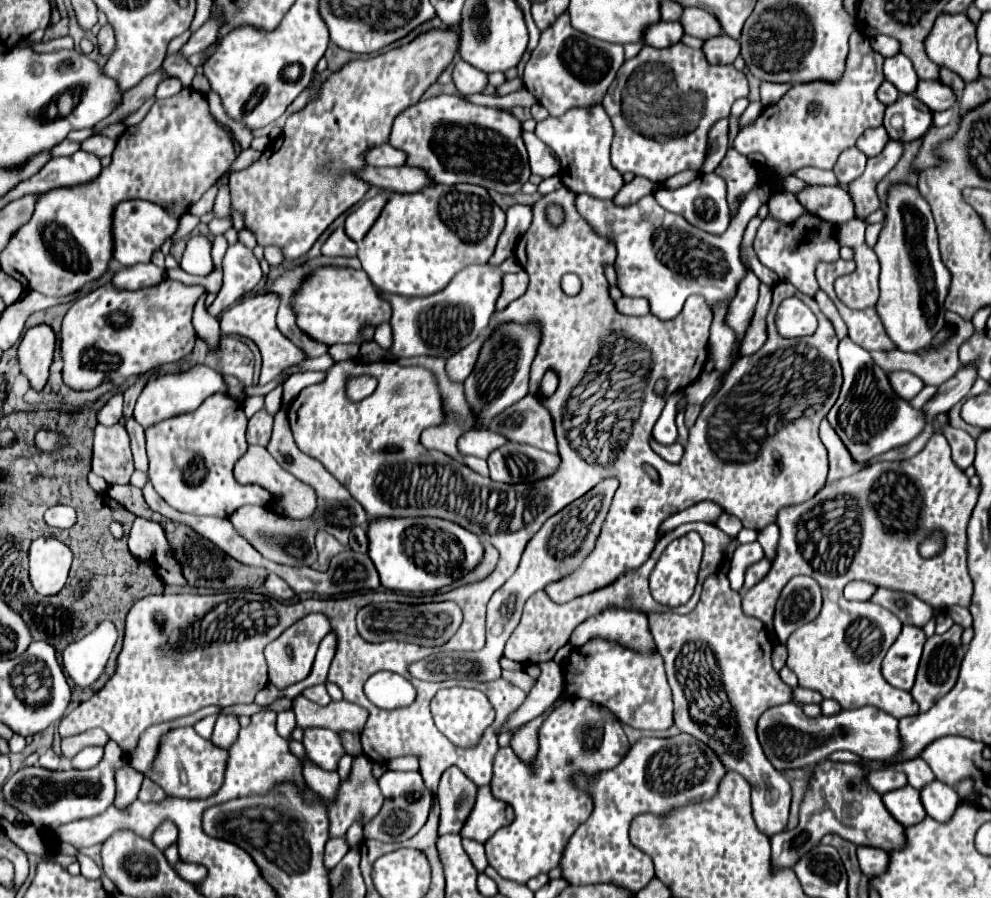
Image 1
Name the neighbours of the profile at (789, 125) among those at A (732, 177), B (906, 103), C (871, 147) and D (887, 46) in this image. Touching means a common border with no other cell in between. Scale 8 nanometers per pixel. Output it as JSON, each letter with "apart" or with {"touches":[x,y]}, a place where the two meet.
{"A":{"touches":[740,152]},"B":{"touches":[883,115]},"C":{"touches":[865,130]},"D":{"touches":[871,46]}}

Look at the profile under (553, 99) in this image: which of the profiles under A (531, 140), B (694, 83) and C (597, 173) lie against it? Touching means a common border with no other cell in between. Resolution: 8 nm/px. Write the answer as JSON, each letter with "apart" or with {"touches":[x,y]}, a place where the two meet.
{"A":"apart","B":{"touches":[612,82]},"C":{"touches":[575,107]}}

